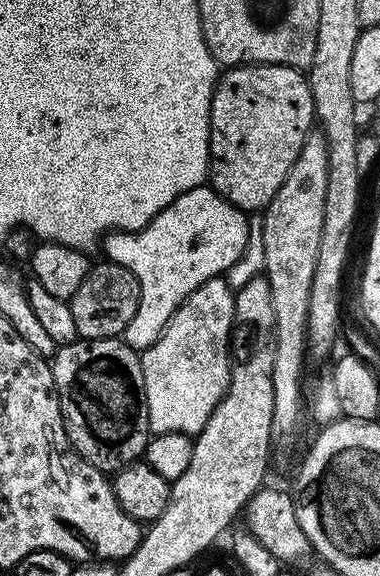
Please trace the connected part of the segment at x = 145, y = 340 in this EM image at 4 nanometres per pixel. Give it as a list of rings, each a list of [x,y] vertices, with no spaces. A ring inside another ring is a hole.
[[[203,185],[180,193],[146,227],[139,231],[107,234],[105,258],[124,265],[140,285],[140,305],[136,317],[128,321],[124,341],[133,351],[143,352],[164,333],[168,321],[190,294],[210,278],[225,276],[250,246],[252,233],[247,212],[233,207],[213,187]]]

